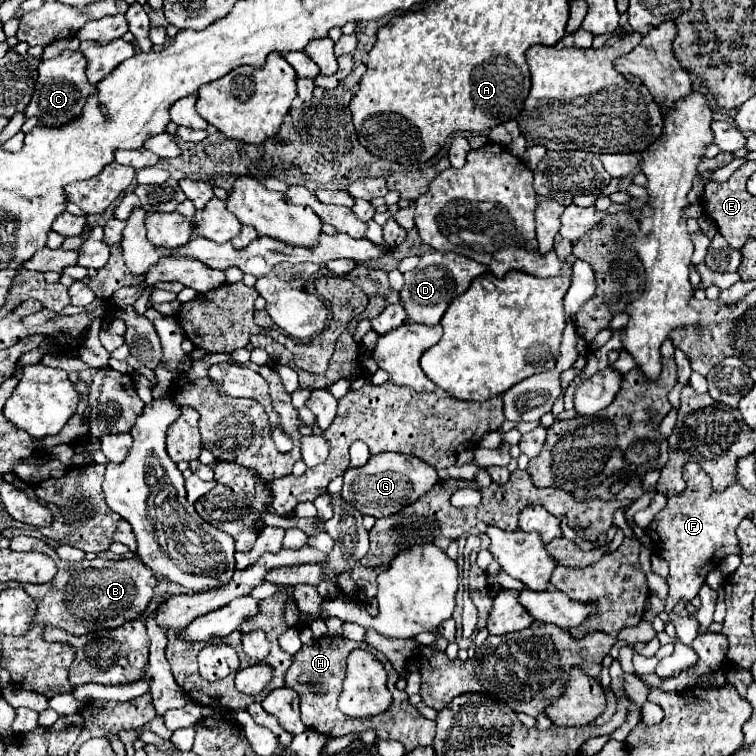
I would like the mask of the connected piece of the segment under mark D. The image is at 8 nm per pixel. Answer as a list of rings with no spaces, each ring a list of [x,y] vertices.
[[[427,252],[421,256],[419,266],[413,272],[405,274],[405,288],[401,290],[401,304],[407,310],[409,318],[413,322],[421,322],[427,326],[435,326],[439,324],[441,316],[445,314],[447,306],[461,296],[471,282],[481,276],[483,272],[487,272],[485,266],[481,266],[479,262],[473,262],[471,258],[459,256],[459,254],[441,254],[441,252]]]

